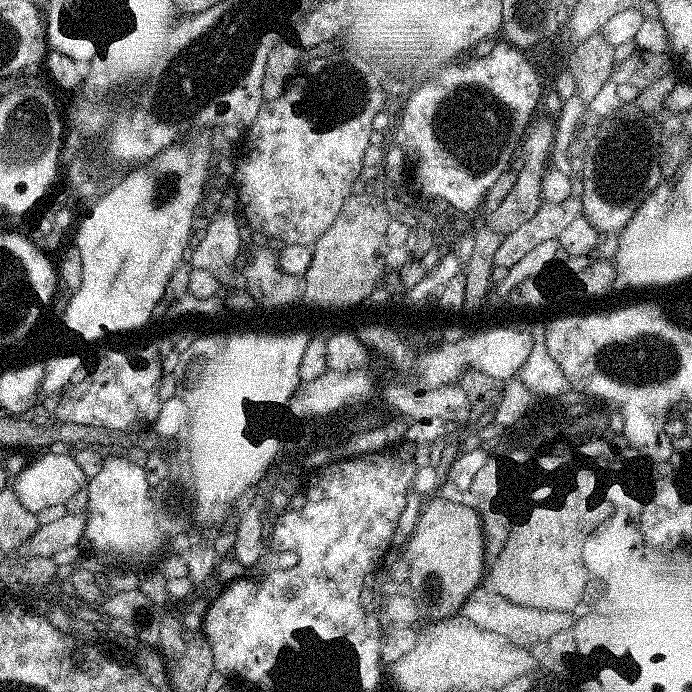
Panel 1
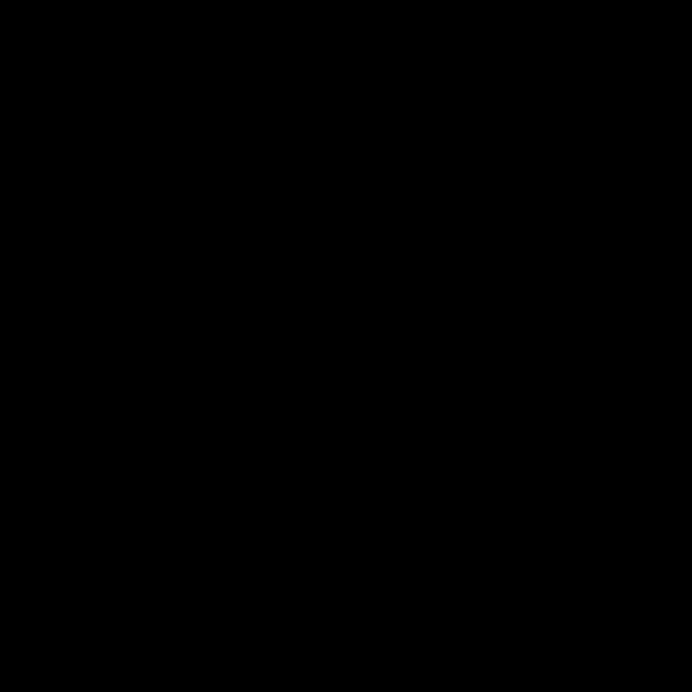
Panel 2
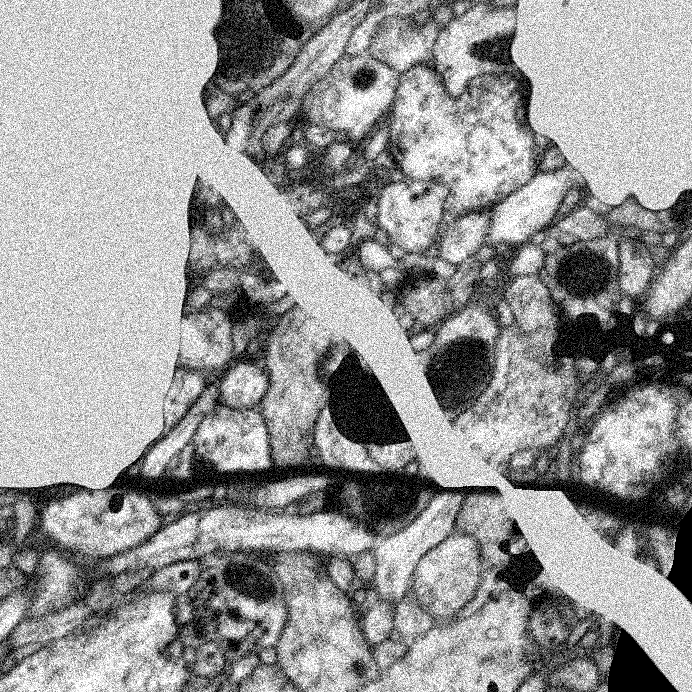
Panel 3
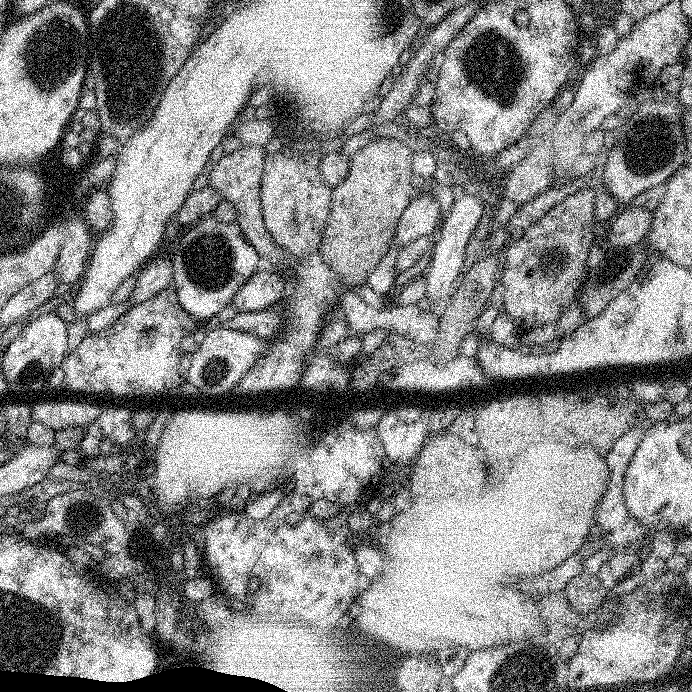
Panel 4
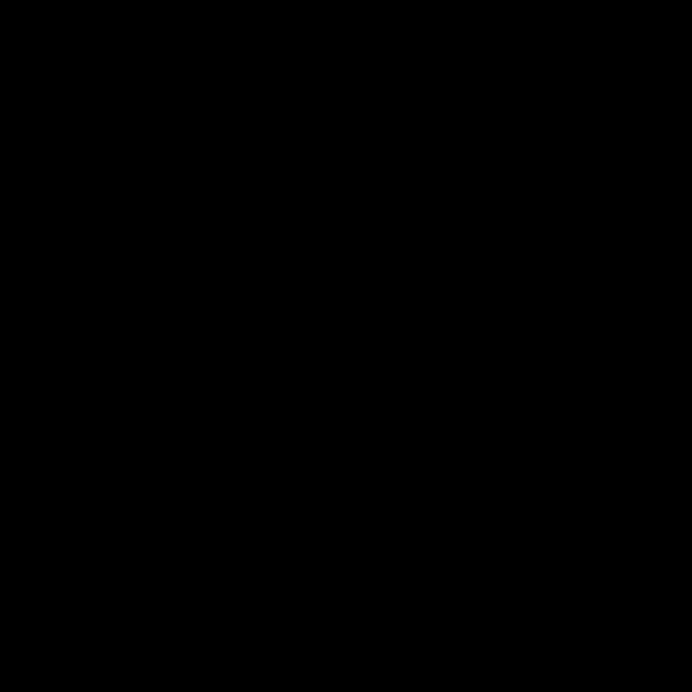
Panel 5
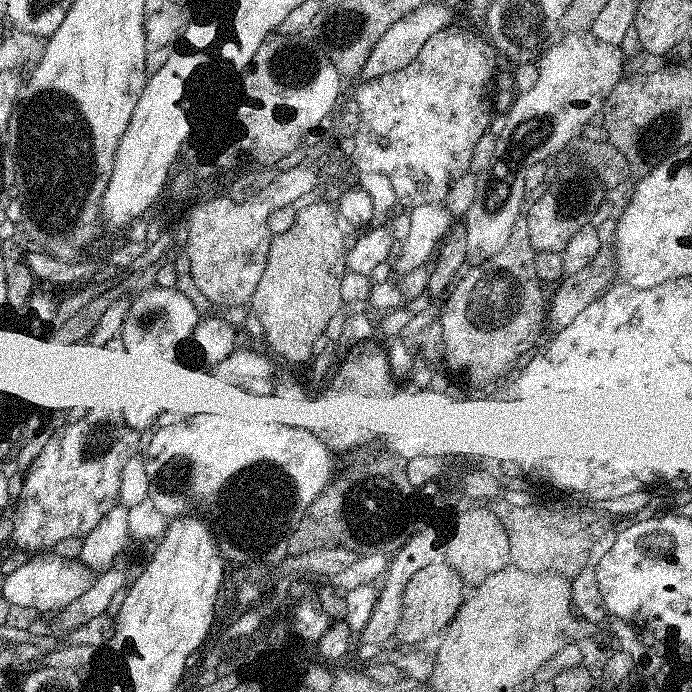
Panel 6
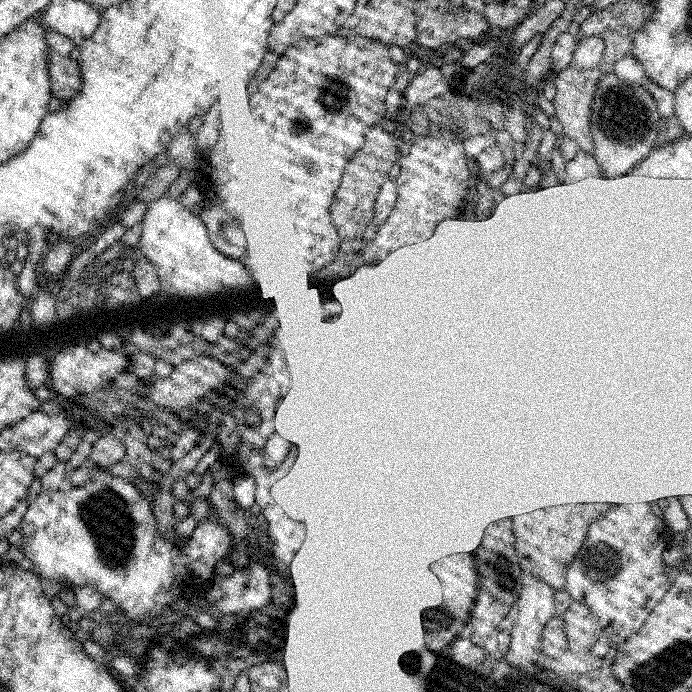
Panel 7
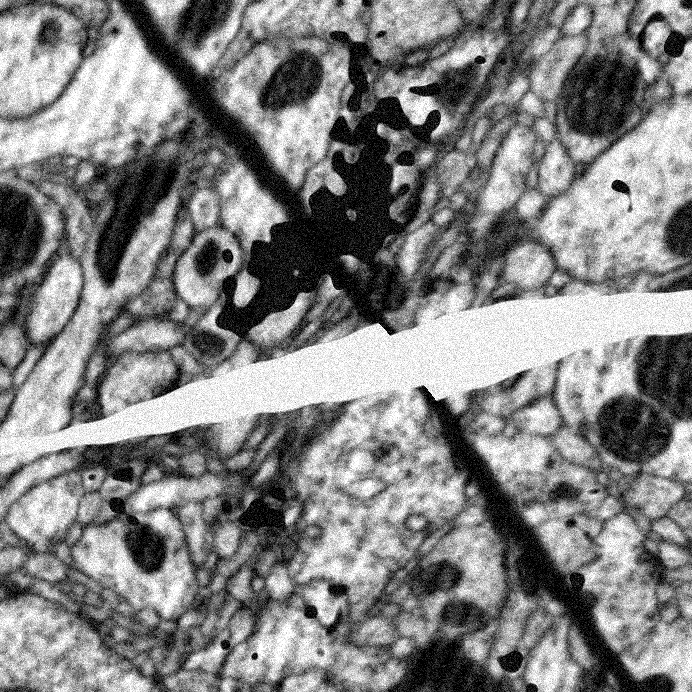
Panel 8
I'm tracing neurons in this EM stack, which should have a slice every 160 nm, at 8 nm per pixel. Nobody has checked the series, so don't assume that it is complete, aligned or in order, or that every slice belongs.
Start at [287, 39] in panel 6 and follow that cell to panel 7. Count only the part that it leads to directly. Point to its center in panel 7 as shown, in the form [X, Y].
[306, 124]

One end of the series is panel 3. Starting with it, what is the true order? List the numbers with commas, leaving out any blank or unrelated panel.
3, 6, 4, 1, 8, 7

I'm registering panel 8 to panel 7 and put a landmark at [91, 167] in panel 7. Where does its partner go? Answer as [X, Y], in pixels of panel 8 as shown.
[128, 99]

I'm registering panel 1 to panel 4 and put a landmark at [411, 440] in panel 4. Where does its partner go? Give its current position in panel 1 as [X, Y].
[417, 499]

